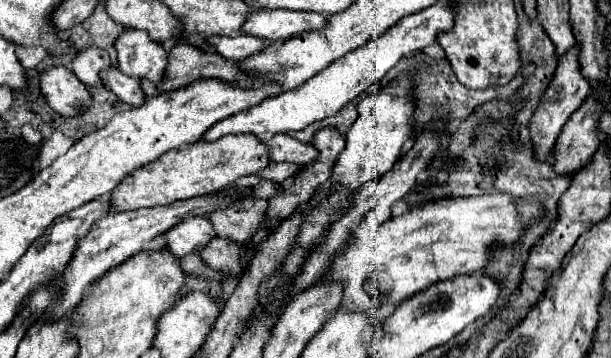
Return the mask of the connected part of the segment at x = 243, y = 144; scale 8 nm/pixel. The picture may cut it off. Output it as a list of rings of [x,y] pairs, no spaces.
[[[240,134],[240,136],[222,136],[216,142],[196,142],[180,150],[166,152],[162,158],[154,160],[134,172],[128,180],[122,180],[118,188],[108,196],[112,206],[122,210],[138,210],[152,206],[166,206],[178,200],[188,200],[204,194],[212,194],[216,190],[234,184],[238,178],[256,174],[264,170],[272,162],[268,146],[256,134]]]

